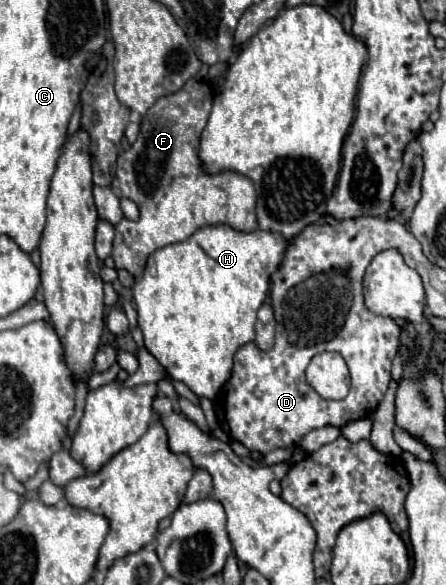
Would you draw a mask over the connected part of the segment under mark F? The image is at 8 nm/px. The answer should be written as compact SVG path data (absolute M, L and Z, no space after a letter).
M190 79L182 87L182 91L162 97L162 99L158 99L158 103L154 103L154 107L150 107L150 111L142 119L140 135L138 135L136 143L118 157L118 169L116 169L116 177L112 181L114 183L112 191L118 197L132 199L140 209L140 219L138 221L122 219L116 225L112 259L116 263L116 269L126 269L128 273L134 275L134 279L140 279L140 275L146 267L146 259L154 251L158 251L166 245L172 245L172 243L186 241L188 237L192 237L194 231L198 231L206 225L230 225L232 229L242 231L242 233L250 233L258 227L256 211L254 211L256 191L254 191L252 181L240 173L230 173L230 171L204 177L204 171L200 169L198 137L200 137L202 129L206 127L210 107L212 107L212 89L206 83L198 83L198 81Z

